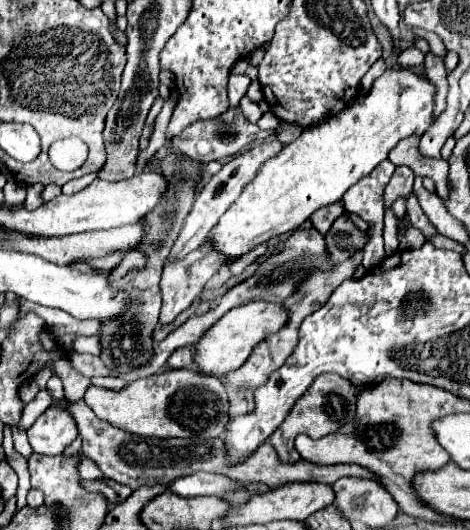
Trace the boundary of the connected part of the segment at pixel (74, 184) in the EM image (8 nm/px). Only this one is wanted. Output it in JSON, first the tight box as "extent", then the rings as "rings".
{"extent":[62,171,98,195],"rings":[[[96,171],[96,173],[90,173],[90,175],[84,175],[84,177],[78,177],[78,179],[72,179],[72,181],[68,181],[68,183],[62,187],[62,193],[72,195],[72,193],[76,193],[76,191],[82,191],[82,189],[88,187],[96,177],[98,177],[98,171]]]}

